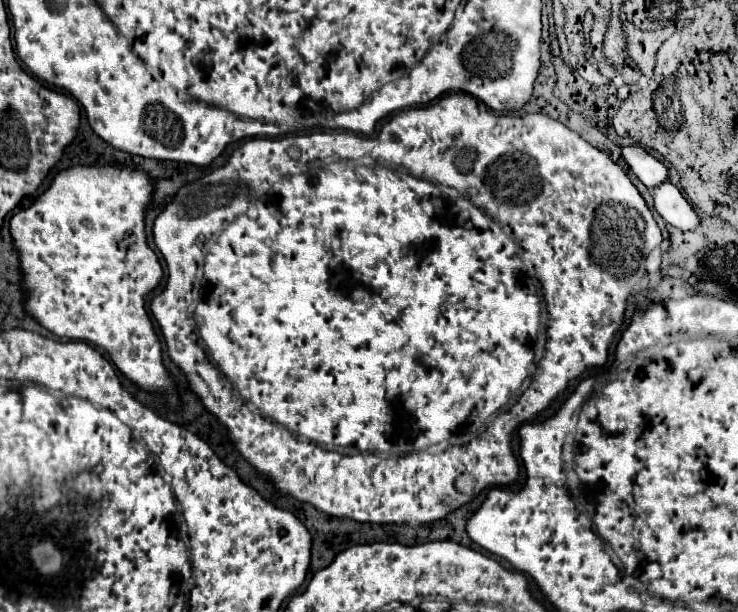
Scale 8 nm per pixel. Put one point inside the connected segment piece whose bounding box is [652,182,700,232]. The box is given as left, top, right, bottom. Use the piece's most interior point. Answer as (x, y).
(673, 207)

